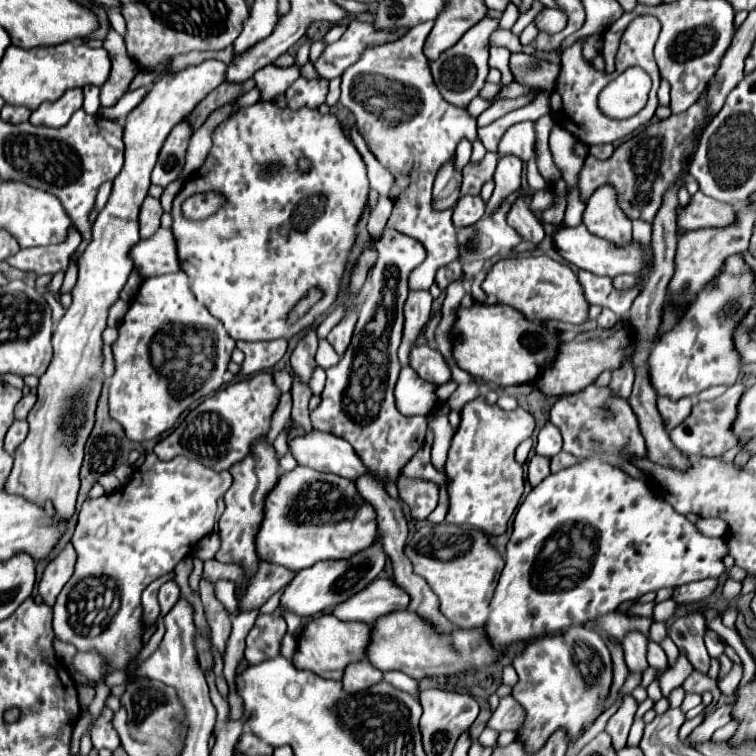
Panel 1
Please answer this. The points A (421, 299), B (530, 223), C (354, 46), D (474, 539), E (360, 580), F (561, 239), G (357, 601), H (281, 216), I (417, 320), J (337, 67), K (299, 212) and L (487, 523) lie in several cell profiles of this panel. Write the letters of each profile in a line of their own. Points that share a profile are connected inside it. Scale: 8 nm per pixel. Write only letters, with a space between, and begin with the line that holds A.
A I
B
C J
D
E
F
G
H K
L

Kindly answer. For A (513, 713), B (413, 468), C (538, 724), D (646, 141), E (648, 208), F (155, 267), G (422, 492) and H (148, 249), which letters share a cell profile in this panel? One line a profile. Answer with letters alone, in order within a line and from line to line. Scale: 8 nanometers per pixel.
A
B
C
D E
F H
G

